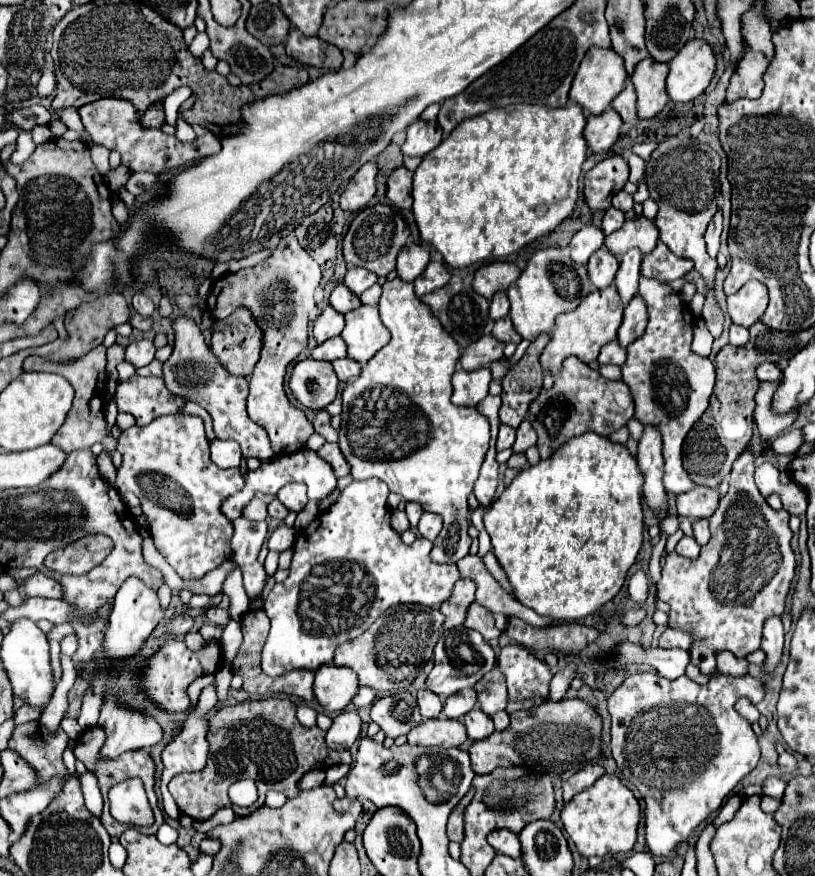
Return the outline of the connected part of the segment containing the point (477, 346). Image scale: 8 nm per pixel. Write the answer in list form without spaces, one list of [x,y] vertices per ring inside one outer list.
[[[482,336],[478,342],[472,342],[462,358],[460,358],[460,366],[464,370],[478,370],[484,368],[490,362],[496,362],[504,356],[504,342],[498,342],[494,336]]]

